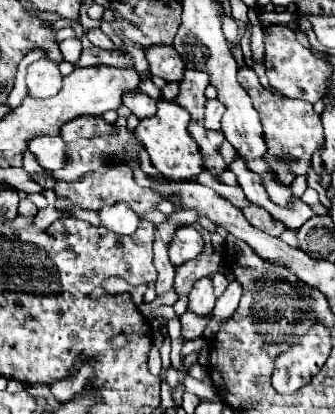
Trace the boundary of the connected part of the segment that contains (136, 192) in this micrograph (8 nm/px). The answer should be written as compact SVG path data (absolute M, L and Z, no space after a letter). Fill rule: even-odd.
M107 166L107 168L101 168L93 174L85 174L77 182L55 182L55 194L59 196L57 206L61 206L61 212L67 210L69 206L75 206L75 204L81 206L81 208L97 212L97 206L101 206L101 202L113 204L113 202L123 200L123 202L129 202L129 206L133 208L133 212L139 218L143 218L149 210L155 210L157 204L163 200L161 194L137 186L135 180L133 180L133 172L125 166Z

